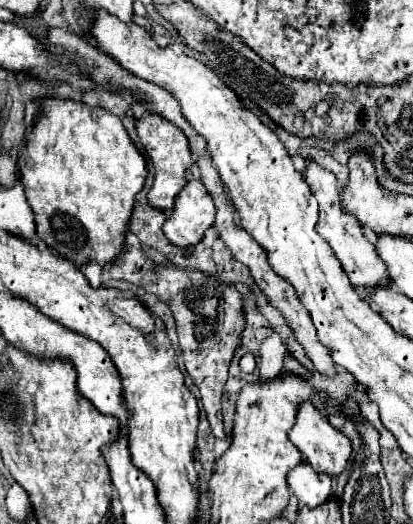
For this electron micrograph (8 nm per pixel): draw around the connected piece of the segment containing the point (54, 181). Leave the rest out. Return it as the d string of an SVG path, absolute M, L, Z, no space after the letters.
M44 97L40 99L42 103L42 111L40 111L40 117L38 121L34 123L34 129L28 137L28 147L20 159L20 173L22 173L22 183L24 183L24 189L26 189L26 199L28 199L28 205L32 207L34 211L34 219L36 219L36 227L38 227L38 235L40 235L40 241L44 241L48 245L48 249L60 253L64 259L72 261L76 267L82 267L82 265L88 265L92 261L96 261L98 265L108 265L112 263L114 259L120 257L120 253L124 251L124 241L126 241L126 233L130 229L130 217L132 217L132 207L134 207L134 199L136 195L144 189L144 183L146 183L146 177L148 177L148 167L146 167L146 161L144 157L138 153L138 149L134 147L132 139L128 137L122 121L108 113L106 109L102 107L88 107L88 105L82 105L82 103L76 103L72 99L54 99L54 97Z

